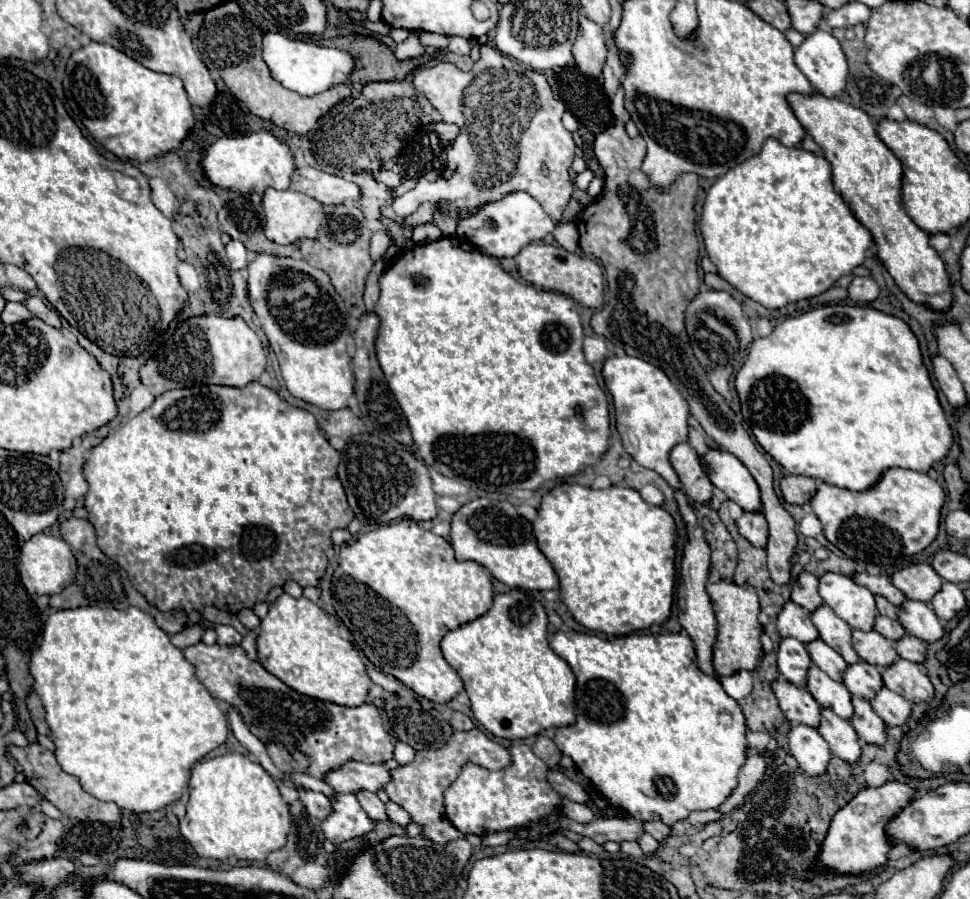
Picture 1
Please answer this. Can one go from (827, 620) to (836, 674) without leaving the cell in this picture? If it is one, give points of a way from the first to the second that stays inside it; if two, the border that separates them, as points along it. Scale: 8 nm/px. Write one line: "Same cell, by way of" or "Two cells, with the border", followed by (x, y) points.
Two cells, with the border (820, 639), (828, 644), (830, 648), (834, 648), (849, 665)

